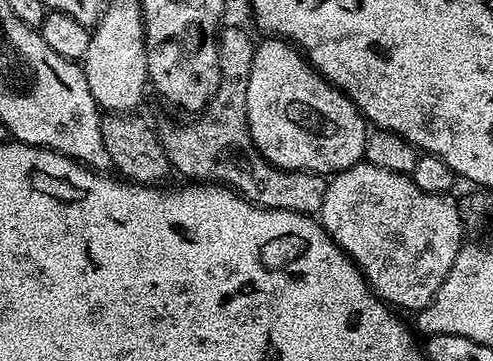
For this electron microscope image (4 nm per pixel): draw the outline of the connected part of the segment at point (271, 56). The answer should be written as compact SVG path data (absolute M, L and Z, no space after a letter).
M263 38L255 45L248 90L248 126L260 154L283 172L315 172L327 178L363 160L369 135L368 121L340 88L320 76L294 44L282 38Z

